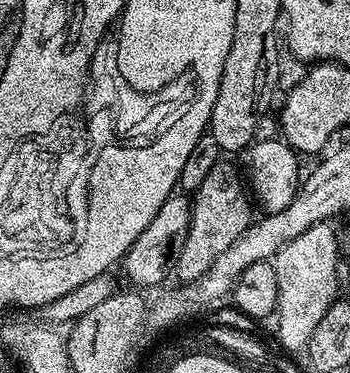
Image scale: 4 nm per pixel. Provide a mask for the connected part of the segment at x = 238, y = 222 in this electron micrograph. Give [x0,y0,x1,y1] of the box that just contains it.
[176,160,252,284]

